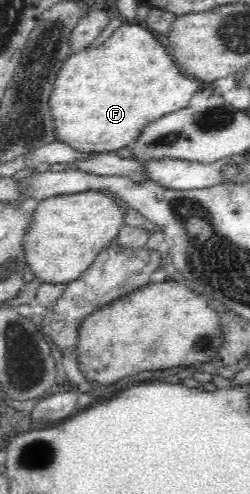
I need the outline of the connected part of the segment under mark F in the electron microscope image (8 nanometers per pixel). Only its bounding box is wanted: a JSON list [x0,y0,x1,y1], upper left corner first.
[49,21,199,153]

